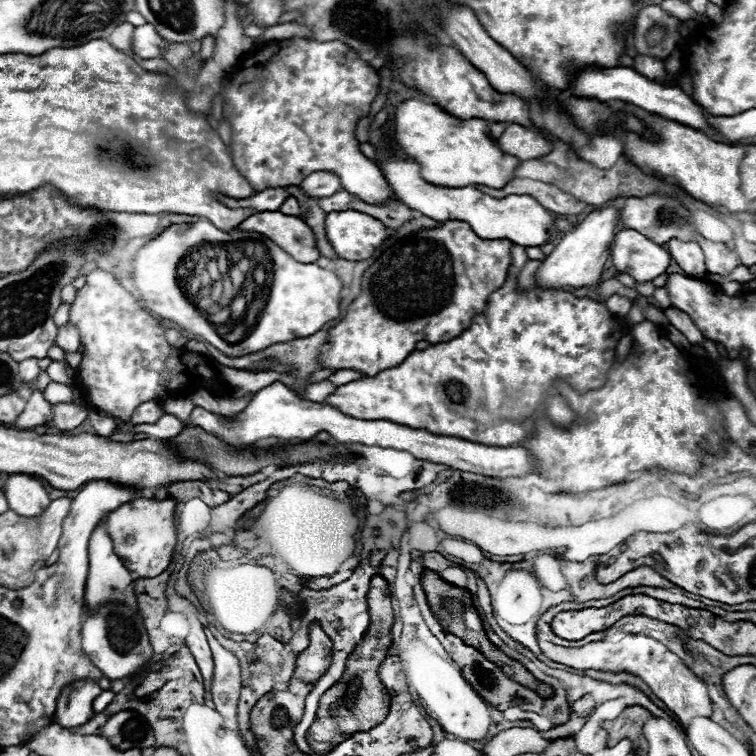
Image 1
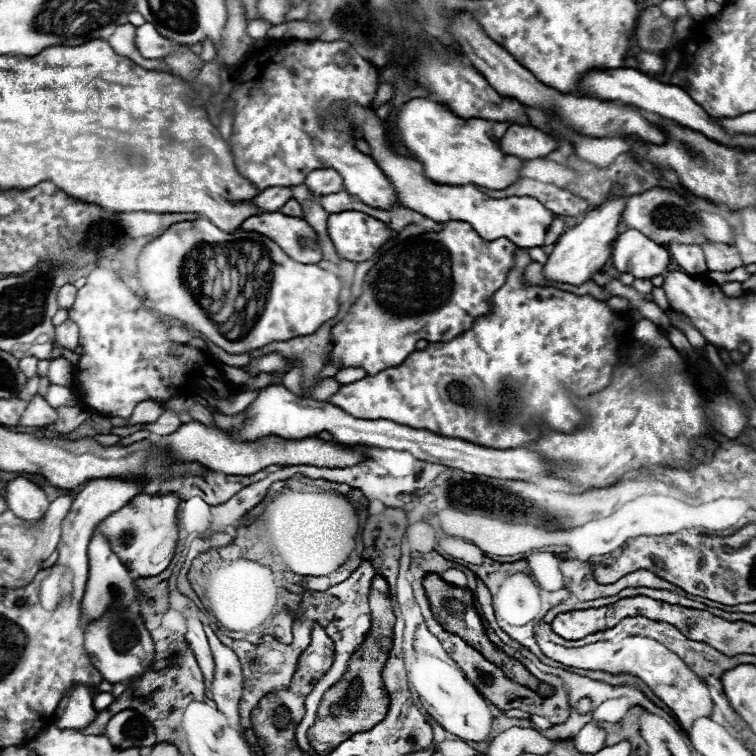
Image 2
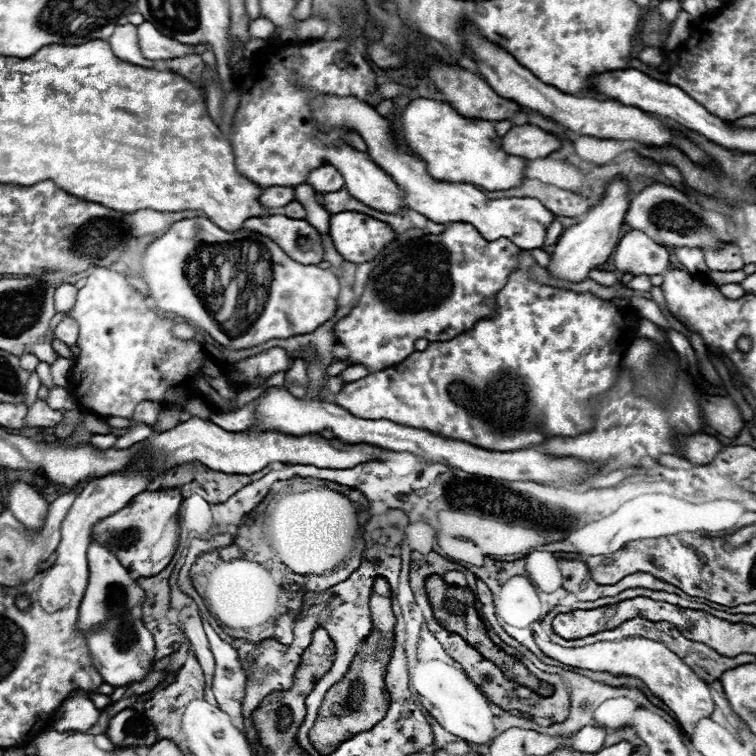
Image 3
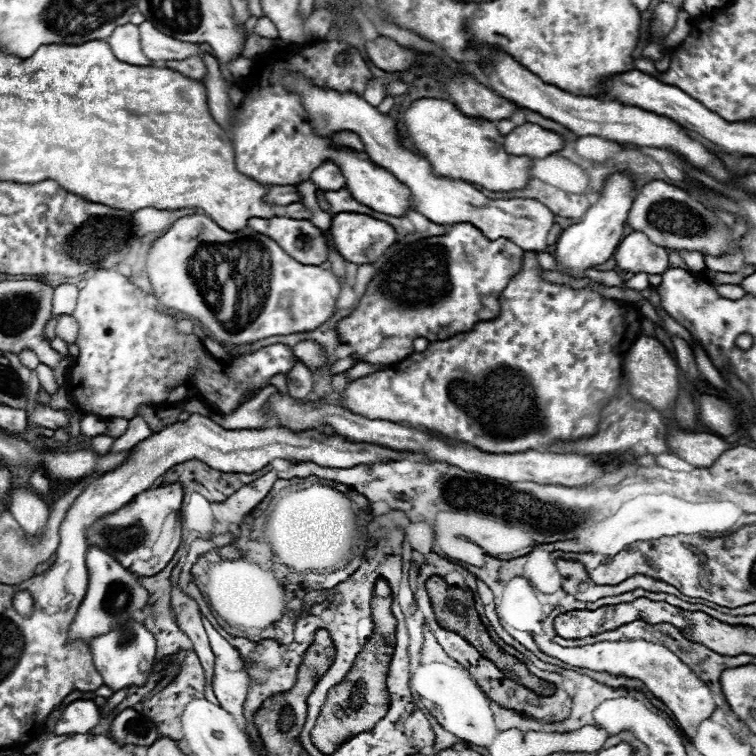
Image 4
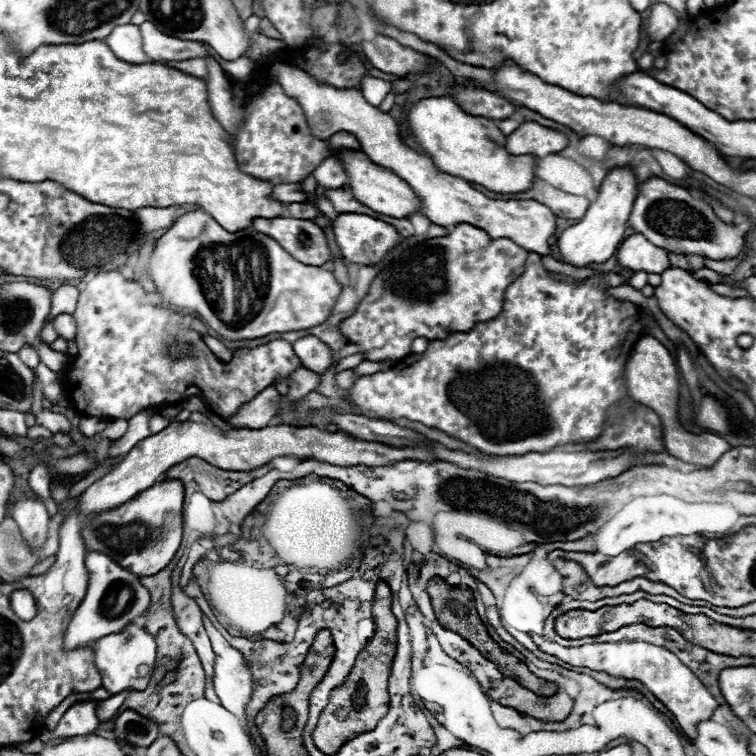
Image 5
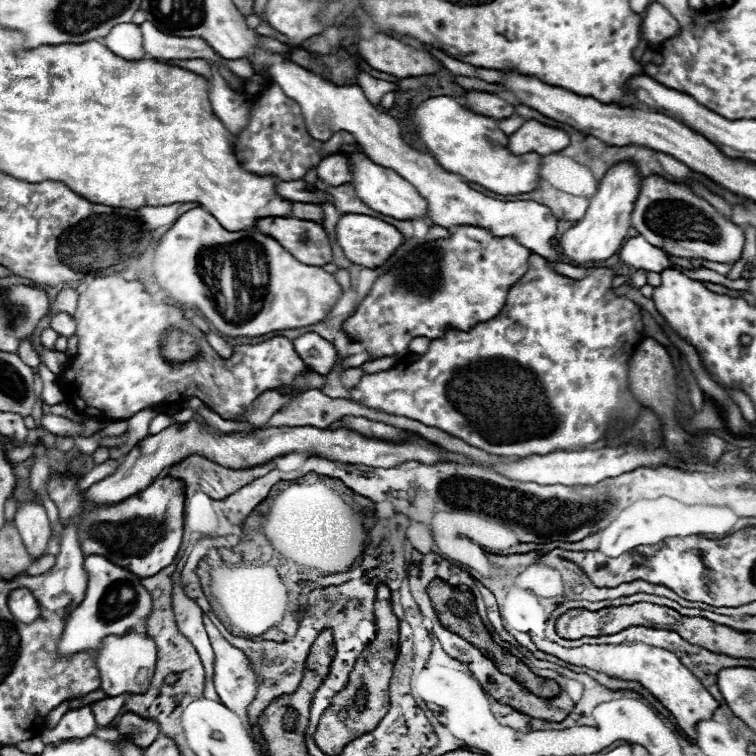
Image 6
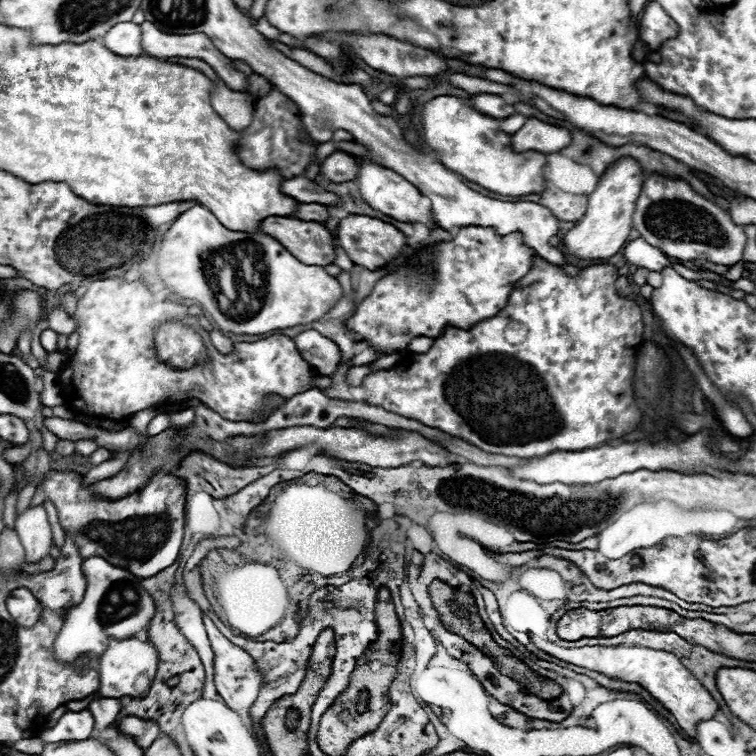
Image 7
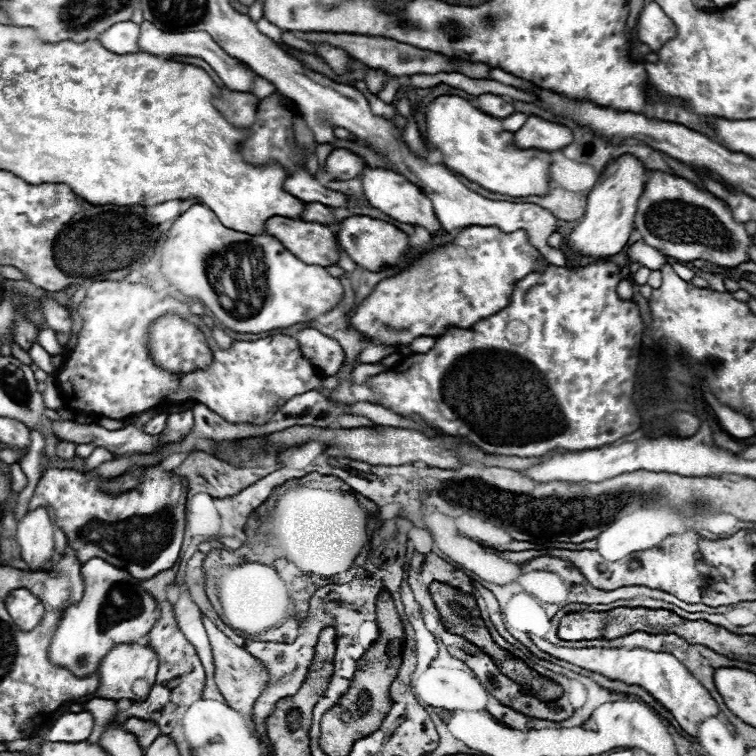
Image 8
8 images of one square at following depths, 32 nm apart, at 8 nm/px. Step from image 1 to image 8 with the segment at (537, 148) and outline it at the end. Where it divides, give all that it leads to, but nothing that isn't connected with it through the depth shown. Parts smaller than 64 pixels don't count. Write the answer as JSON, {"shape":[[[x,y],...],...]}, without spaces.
{"shape":[[[530,116],[526,124],[514,132],[514,144],[522,150],[538,148],[538,150],[560,150],[572,142],[574,134],[568,126],[556,124],[550,120],[542,120],[538,116]]]}

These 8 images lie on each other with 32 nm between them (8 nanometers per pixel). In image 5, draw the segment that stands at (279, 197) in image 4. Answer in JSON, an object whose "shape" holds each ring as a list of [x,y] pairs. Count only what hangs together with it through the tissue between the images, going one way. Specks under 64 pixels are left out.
{"shape":[[[292,182],[292,184],[276,184],[272,190],[272,196],[280,200],[282,204],[292,204],[292,202],[306,202],[308,196],[302,192],[302,182]]]}

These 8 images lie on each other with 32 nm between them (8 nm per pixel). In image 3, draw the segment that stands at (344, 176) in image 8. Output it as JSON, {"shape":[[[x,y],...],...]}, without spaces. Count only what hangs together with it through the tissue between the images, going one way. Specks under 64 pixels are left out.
{"shape":[[[320,166],[318,170],[310,172],[308,184],[312,184],[316,192],[326,194],[326,192],[342,190],[344,188],[344,178],[334,166]]]}

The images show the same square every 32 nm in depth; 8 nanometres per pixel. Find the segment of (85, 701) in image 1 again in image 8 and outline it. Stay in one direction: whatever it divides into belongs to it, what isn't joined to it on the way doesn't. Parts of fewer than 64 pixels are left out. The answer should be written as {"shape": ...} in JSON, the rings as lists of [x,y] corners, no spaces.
{"shape":[[[78,712],[78,714],[62,714],[54,726],[46,732],[44,740],[48,742],[84,742],[94,728],[94,718],[90,712]]]}

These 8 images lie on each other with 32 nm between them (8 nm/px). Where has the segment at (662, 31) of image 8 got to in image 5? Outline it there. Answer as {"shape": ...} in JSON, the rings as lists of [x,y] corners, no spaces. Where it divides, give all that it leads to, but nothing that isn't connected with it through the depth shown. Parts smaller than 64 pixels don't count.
{"shape":[[[652,4],[646,18],[646,34],[652,42],[662,42],[678,28],[678,18],[666,4]]]}

